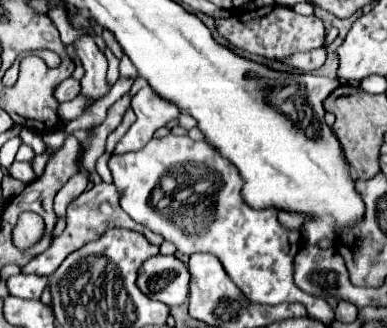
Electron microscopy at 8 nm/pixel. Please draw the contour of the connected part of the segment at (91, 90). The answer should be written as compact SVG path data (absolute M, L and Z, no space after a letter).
M83 35L79 39L75 39L73 43L77 57L81 59L83 67L85 67L85 75L81 79L81 93L89 97L89 101L93 103L95 99L103 97L109 89L107 81L105 81L105 73L107 73L107 59L105 55L97 49L95 41L91 35Z

